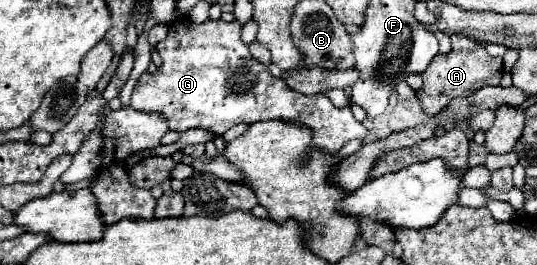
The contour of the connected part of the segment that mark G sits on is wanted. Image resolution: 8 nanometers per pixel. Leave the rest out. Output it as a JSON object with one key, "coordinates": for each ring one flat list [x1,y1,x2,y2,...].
{"coordinates":[[178,19,178,21,174,21,174,23,168,27,168,37,166,37,162,43,156,45,156,49,158,49,158,53,160,53,160,57,162,57,162,67,158,67,158,71,156,71,154,75,150,75,150,73,140,75,140,79,138,79,138,83,136,83,134,91,132,91,132,103,130,103,130,105,132,105,134,109,138,109,138,111,150,111,150,113,156,113,156,109,158,109,158,113,164,113,164,115,160,115,160,117,164,117,164,119,168,121,168,127,170,127,172,131,186,131,186,129,192,129,192,127,200,127,200,129,210,131,212,135,224,135,224,131,228,131,228,129,230,129,232,125,236,125,236,123,258,123,258,121,270,121,270,119,282,119,282,121,290,121,290,123,302,123,302,125,310,127,312,133,314,133,312,145,314,145,316,149,324,151,324,153,336,153,342,145,346,145,348,141,352,141,352,139,356,139,356,137,366,139,368,129,366,129,362,123,358,123,358,121,354,119,350,105,346,105,346,107,334,107,332,101,330,101,326,95,302,95,302,93,298,93,298,91,292,91,282,79,274,77,262,63,254,61,254,57,250,55,248,47,246,47,246,45,242,43,242,39,240,39,240,31,242,31,242,27,240,27,236,21,224,23,224,21,210,21,210,19,208,19,208,21,204,21,202,25,196,25,196,23,192,23,190,19]]}

